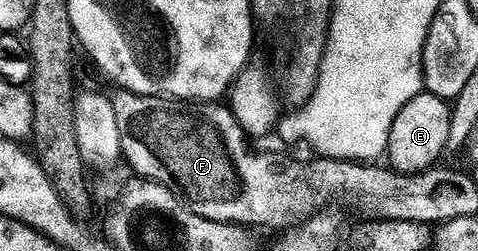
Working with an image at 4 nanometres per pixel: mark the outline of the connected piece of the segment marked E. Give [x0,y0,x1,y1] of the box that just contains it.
[386,91,452,176]

